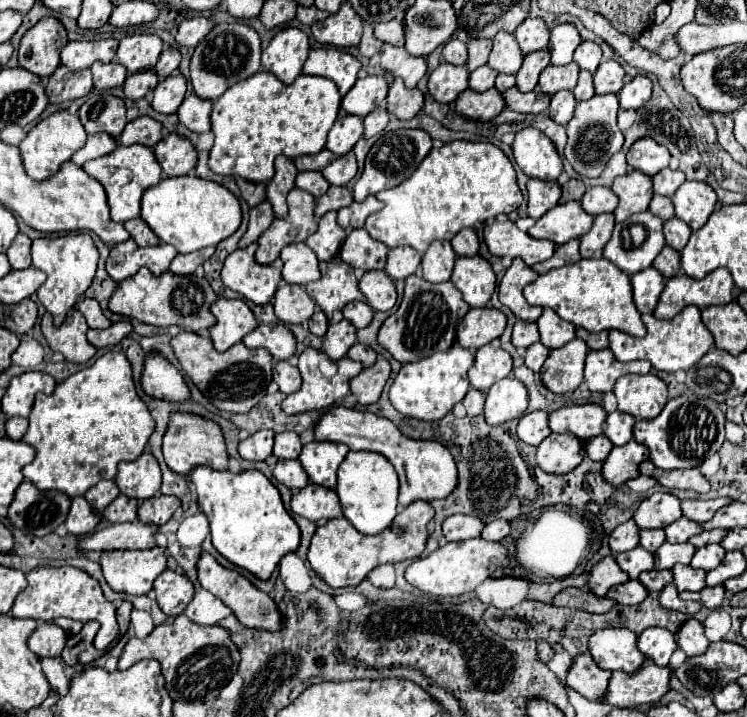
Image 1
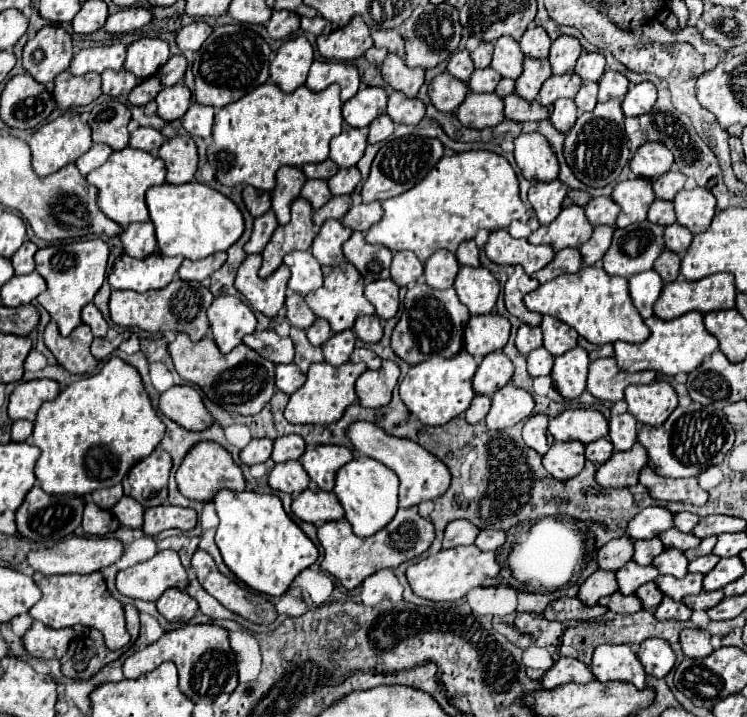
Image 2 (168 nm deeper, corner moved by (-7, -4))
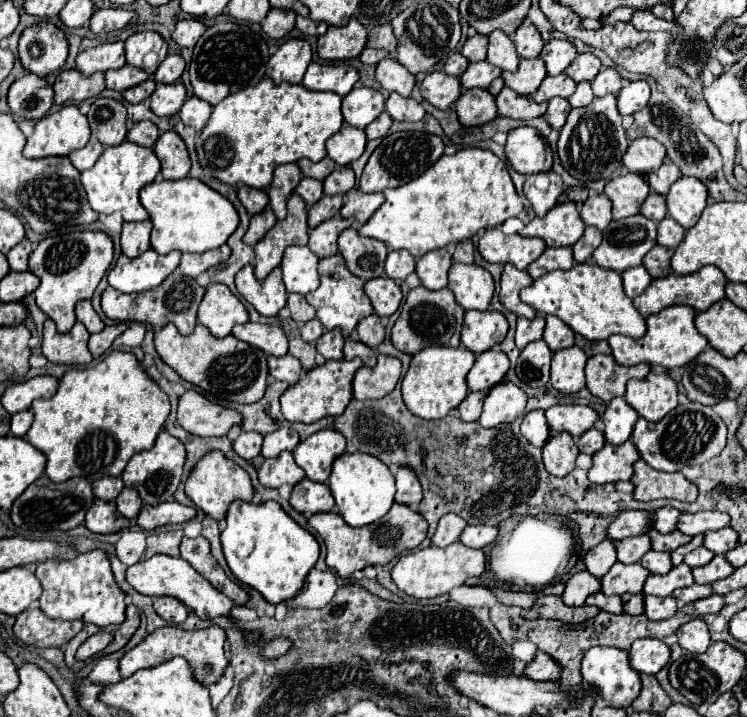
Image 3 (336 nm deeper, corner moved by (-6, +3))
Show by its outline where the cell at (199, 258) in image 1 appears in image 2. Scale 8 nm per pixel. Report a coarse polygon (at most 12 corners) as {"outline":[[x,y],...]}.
{"outline":[[226,253],[198,261],[184,259],[178,275],[184,281],[202,281],[226,261]]}

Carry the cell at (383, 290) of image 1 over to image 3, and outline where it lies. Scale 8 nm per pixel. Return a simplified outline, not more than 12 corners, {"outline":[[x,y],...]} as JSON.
{"outline":[[389,278],[365,284],[375,314],[391,316],[403,300],[401,288]]}

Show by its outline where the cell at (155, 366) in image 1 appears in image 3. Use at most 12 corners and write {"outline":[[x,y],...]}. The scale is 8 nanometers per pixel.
{"outline":[[195,390],[179,398],[177,420],[195,436],[227,436],[237,410]]}

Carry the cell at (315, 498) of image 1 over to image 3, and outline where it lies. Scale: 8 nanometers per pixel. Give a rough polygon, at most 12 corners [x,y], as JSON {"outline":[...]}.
{"outline":[[303,478],[289,502],[303,514],[335,506],[329,486]]}

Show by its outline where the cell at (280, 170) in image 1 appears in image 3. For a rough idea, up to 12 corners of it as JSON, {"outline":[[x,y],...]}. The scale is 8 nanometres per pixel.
{"outline":[[281,164],[267,194],[277,220],[303,176],[297,164]]}

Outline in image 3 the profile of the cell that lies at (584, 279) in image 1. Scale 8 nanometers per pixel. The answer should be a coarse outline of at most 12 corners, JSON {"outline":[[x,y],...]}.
{"outline":[[551,270],[521,290],[539,314],[587,340],[641,338],[621,274]]}

